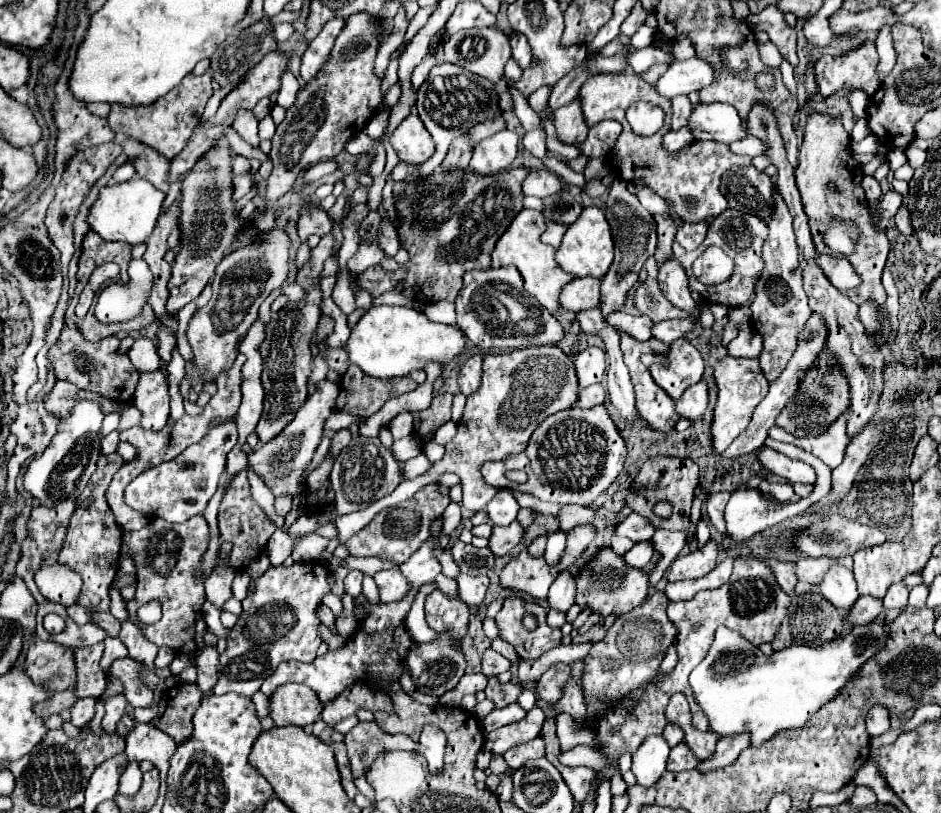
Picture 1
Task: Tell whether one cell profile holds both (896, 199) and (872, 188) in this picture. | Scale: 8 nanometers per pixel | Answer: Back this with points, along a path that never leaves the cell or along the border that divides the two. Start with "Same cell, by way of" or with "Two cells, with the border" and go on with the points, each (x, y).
Two cells, with the border (871, 205), (873, 203), (876, 203), (883, 194)

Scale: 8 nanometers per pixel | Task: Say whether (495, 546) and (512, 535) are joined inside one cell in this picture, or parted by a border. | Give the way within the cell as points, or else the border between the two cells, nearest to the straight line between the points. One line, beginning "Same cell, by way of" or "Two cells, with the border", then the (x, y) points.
Same cell, by way of (502, 537)

